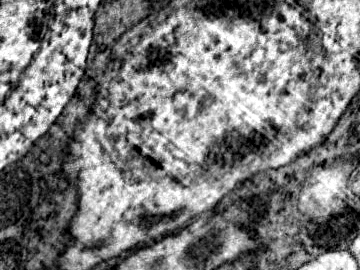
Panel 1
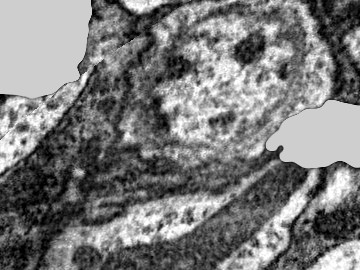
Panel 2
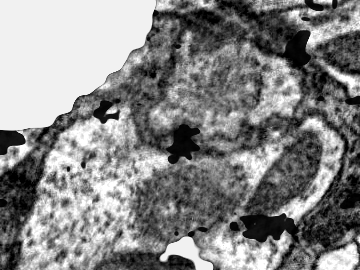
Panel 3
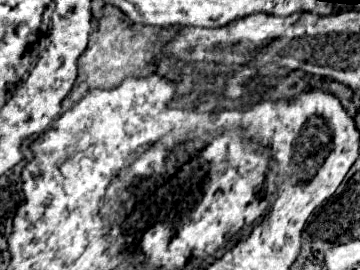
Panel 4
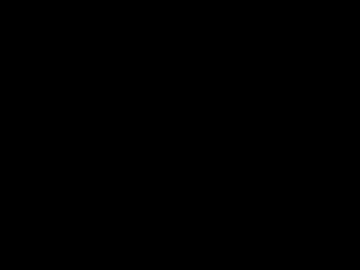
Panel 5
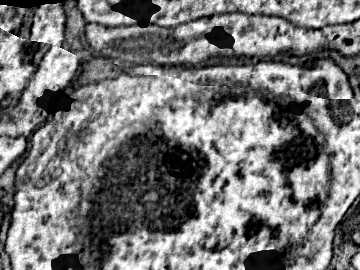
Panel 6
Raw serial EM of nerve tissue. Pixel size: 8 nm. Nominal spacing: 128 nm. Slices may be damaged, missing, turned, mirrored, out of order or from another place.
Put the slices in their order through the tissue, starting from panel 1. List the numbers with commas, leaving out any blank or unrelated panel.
1, 2, 3, 4, 6

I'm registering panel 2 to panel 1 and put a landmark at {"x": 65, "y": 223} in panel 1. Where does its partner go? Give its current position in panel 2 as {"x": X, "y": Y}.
{"x": 74, "y": 217}

